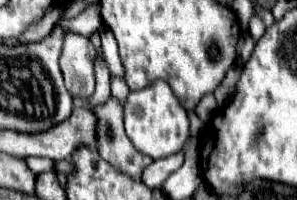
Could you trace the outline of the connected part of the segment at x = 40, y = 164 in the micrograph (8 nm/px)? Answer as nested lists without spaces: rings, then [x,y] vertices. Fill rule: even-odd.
[[[25,158],[27,160],[27,166],[33,170],[33,172],[37,172],[37,174],[41,174],[41,172],[53,172],[53,160],[47,160],[47,158]]]

